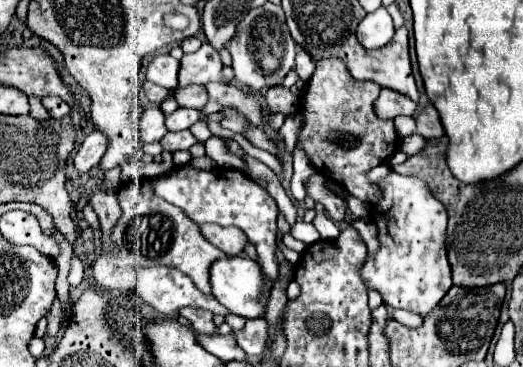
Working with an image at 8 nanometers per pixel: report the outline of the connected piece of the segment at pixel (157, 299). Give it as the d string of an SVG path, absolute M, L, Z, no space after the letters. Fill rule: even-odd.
M147 267L141 269L137 275L137 289L135 289L141 299L151 305L155 311L159 311L165 317L179 317L179 311L183 307L199 307L199 309L207 309L215 315L227 315L227 307L221 305L213 295L205 295L201 291L197 291L197 287L193 287L193 281L183 275L181 271L173 269L173 267Z

